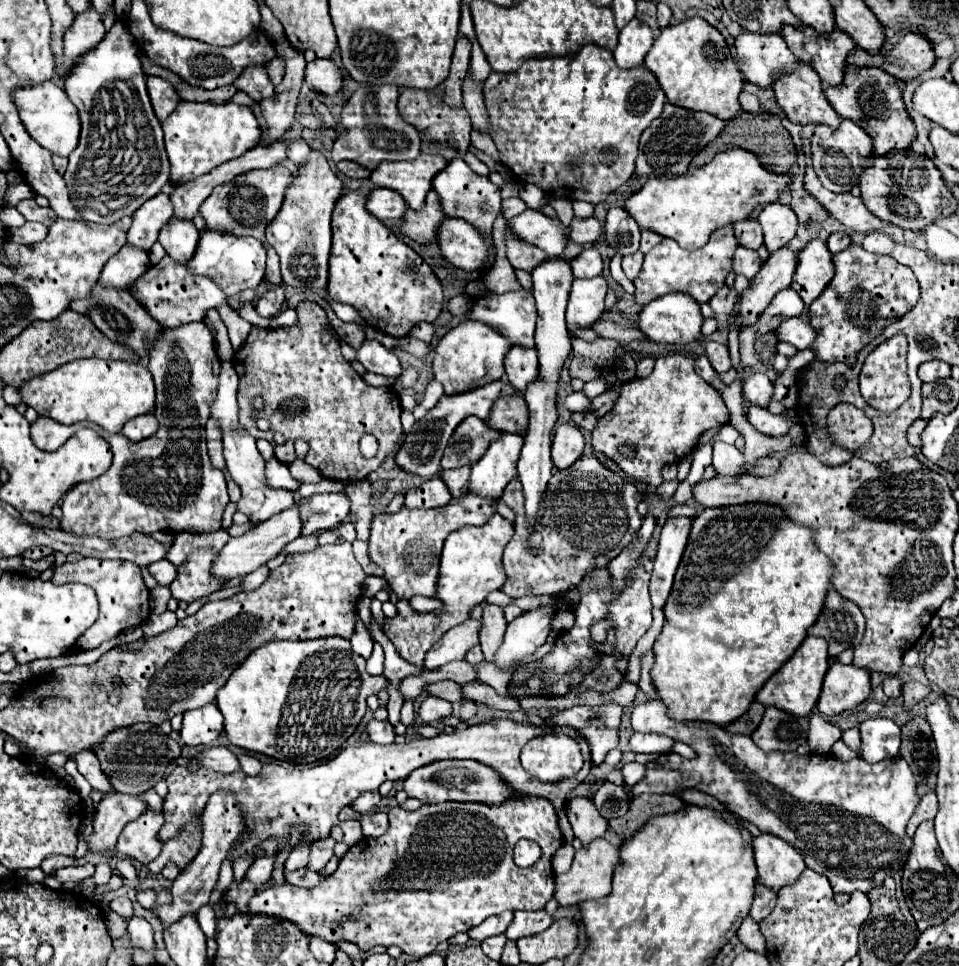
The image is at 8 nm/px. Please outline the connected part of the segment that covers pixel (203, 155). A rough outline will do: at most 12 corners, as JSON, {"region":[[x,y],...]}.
{"region":[[179,102],[163,122],[171,182],[259,146],[251,108]]}

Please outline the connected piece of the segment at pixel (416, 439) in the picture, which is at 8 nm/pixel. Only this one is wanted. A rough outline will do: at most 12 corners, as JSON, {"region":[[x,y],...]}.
{"region":[[499,380],[443,394],[413,424],[395,454],[401,470],[421,480],[441,474],[443,450],[467,416],[487,420]]}

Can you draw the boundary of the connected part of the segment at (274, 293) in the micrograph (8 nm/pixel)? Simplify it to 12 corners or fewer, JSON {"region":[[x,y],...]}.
{"region":[[267,290],[257,302],[257,314],[271,318],[281,312],[285,290]]}

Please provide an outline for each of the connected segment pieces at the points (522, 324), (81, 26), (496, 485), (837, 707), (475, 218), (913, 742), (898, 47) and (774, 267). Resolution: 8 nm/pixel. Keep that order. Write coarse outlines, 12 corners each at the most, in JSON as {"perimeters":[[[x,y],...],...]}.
{"perimeters":[[[527,290],[475,300],[471,320],[533,348],[535,300]],[[93,6],[65,32],[61,80],[105,38]],[[503,432],[471,468],[471,490],[499,500],[523,436]],[[833,662],[817,710],[837,716],[863,704],[869,670]],[[455,158],[433,178],[447,218],[491,242],[499,188]],[[927,720],[903,728],[901,758],[911,764],[919,796],[937,782],[935,740]],[[899,32],[877,56],[857,46],[847,64],[909,82],[935,64],[931,42]],[[773,252],[741,292],[731,328],[755,324],[791,284],[797,254]]]}

